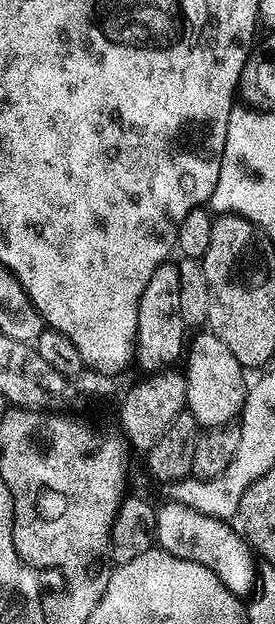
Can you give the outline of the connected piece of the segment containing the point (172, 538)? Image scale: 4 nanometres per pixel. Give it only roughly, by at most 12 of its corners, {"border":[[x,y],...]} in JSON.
{"border":[[172,500],[155,542],[211,568],[233,594],[254,593],[254,551],[228,521]]}

